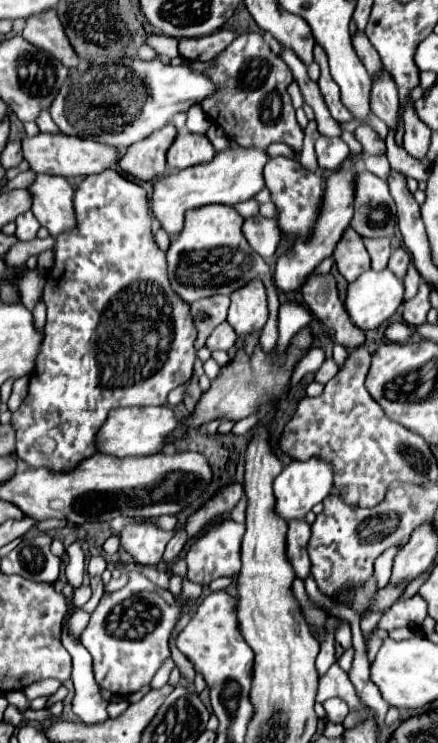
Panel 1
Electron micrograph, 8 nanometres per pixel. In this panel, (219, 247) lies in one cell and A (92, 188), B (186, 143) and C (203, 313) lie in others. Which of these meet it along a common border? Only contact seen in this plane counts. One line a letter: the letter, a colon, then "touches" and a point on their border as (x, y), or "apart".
A: touches (170, 281)
B: apart
C: touches (209, 296)

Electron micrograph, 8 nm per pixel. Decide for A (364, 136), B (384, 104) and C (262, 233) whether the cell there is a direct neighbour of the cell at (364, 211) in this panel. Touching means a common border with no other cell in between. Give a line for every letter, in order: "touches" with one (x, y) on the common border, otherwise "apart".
A: apart
B: apart
C: apart

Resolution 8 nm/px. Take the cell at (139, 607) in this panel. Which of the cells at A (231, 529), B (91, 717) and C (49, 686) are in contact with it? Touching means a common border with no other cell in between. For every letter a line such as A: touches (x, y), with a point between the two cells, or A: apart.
A: touches (194, 582)
B: touches (91, 663)
C: apart

